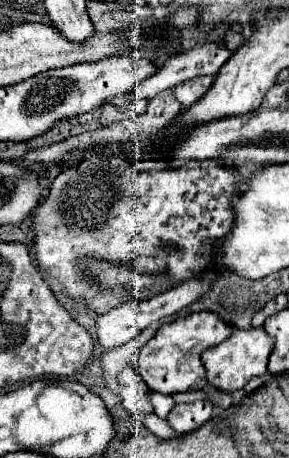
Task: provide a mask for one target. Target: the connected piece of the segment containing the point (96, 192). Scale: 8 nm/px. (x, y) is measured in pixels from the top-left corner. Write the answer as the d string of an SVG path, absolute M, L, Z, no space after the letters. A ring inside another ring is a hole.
M89 154L85 162L77 164L75 168L63 170L51 184L49 194L45 196L45 202L37 206L33 214L33 230L35 230L35 258L39 260L41 272L47 278L53 278L59 282L67 294L81 302L83 306L91 308L97 316L105 314L105 310L115 308L117 304L129 300L131 296L125 290L117 292L101 292L97 286L89 284L87 276L79 270L77 260L81 256L105 256L107 260L115 262L135 262L137 256L141 256L141 268L149 270L159 278L159 284L153 288L155 292L145 292L141 300L167 290L171 284L179 284L183 280L189 280L191 276L197 276L201 268L207 266L213 240L219 236L225 236L233 226L233 208L231 204L239 196L239 172L237 168L221 168L217 160L203 160L203 162L187 162L185 168L173 170L167 166L165 154L151 154L151 160L123 164L123 156L115 158L101 158ZM163 244L177 244L177 252L165 250Z

